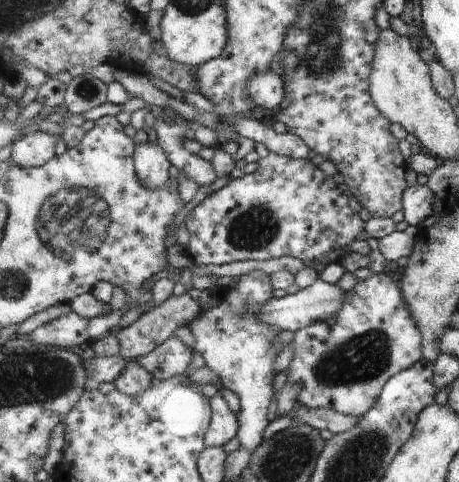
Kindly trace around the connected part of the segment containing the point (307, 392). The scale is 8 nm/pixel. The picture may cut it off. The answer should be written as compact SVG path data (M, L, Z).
M375 273L347 291L343 309L326 321L297 331L289 383L301 383L301 406L365 416L376 408L385 385L424 358L424 333L391 273Z

